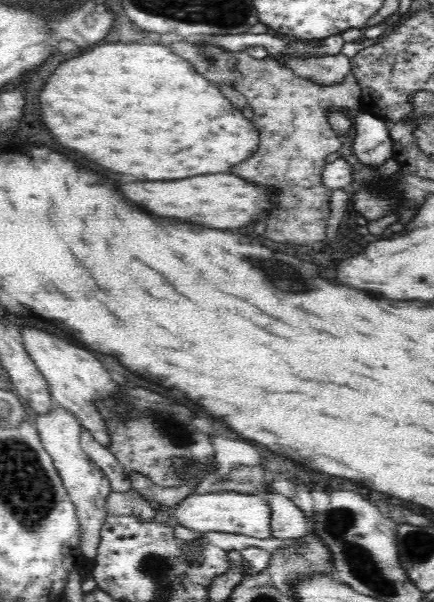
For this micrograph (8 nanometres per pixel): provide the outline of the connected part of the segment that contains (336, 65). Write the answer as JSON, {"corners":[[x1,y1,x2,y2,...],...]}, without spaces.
{"corners":[[342,53,332,57,282,57,277,61,282,67,294,71,294,74,310,80,319,86,332,86,344,82,344,78,351,71,350,59]]}

